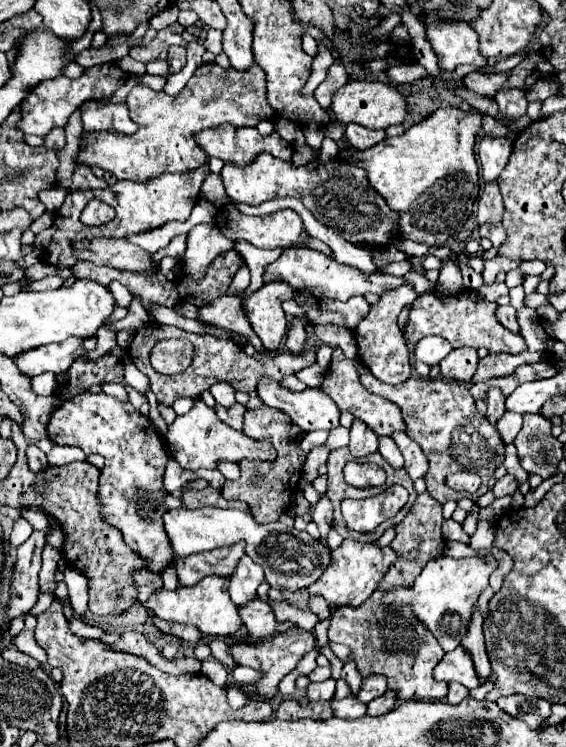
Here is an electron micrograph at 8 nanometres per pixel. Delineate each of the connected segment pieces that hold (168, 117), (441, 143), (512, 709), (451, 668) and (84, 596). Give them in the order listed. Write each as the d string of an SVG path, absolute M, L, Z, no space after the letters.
M256 61L250 69L234 69L234 67L220 67L216 63L204 63L200 65L186 87L178 95L166 95L164 91L152 91L146 85L136 85L126 101L130 109L130 117L138 123L138 131L134 135L120 135L120 133L100 133L100 135L88 135L84 143L80 143L80 155L78 163L90 165L90 167L102 167L104 171L114 173L118 179L132 179L132 181L146 181L162 173L186 173L196 167L200 167L206 161L206 151L194 141L194 135L204 129L220 127L220 125L234 125L234 127L256 127L264 119L274 119L276 111L268 107L266 99L266 79L264 71L256 67Z
M448 105L406 129L400 137L384 139L370 149L356 151L348 159L366 169L372 187L400 213L400 233L404 239L440 247L446 239L460 233L478 197L474 145L482 129L482 117L484 113L478 109L462 111Z
M508 695L508 697L500 697L496 703L502 711L528 723L528 727L532 727L532 729L536 729L550 715L550 703L540 697Z
M458 647L442 657L442 661L434 669L436 681L458 681L468 689L474 689L480 685L476 671L472 667L472 655L464 651L464 647Z
M66 569L64 581L68 585L68 595L76 615L84 615L88 609L88 577L78 569Z

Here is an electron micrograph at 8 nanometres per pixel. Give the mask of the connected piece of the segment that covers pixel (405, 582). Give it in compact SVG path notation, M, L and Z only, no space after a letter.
M426 491L418 494L416 503L412 505L410 513L396 525L396 539L390 543L396 549L400 559L400 579L398 587L412 587L414 579L420 575L422 567L444 553L446 541L442 537L442 523L444 521L442 505L433 499Z

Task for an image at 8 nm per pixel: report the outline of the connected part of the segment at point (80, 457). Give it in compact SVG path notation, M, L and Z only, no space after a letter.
M56 445L50 453L48 453L48 463L50 465L68 465L72 461L84 461L86 455L84 451L80 451L80 447L72 447L72 445Z

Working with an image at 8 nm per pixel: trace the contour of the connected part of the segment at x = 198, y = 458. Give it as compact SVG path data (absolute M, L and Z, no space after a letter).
M198 401L186 415L176 417L172 425L168 425L166 433L170 455L178 461L180 467L196 471L196 469L216 469L220 461L242 461L242 459L256 459L256 461L274 461L276 451L268 441L254 441L252 437L244 435L228 427L224 421L218 419L214 409L206 407L204 401Z

